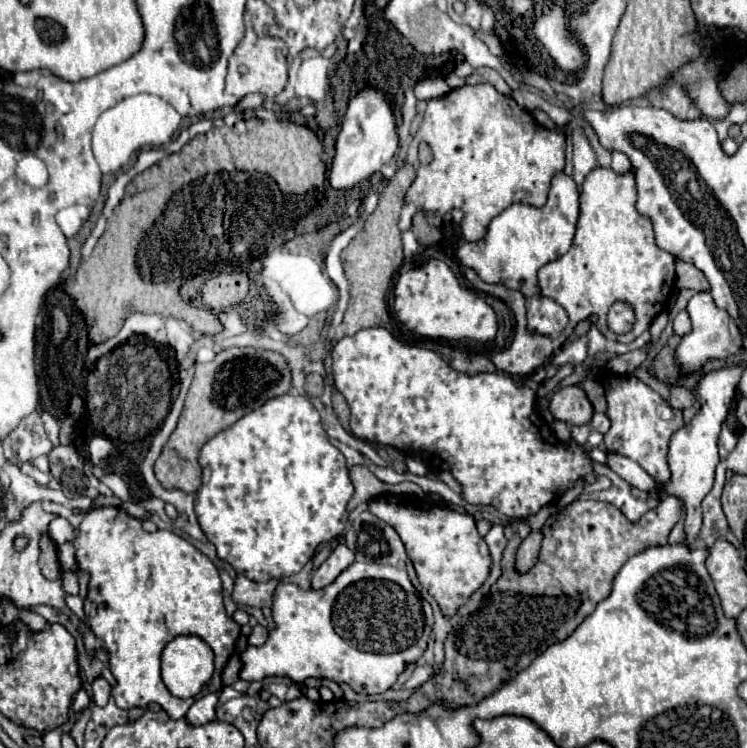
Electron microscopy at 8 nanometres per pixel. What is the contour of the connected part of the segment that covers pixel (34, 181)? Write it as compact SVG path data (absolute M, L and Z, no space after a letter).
M32 154L24 155L27 156L23 156L18 162L14 162L14 166L18 164L18 168L14 168L14 170L16 170L16 176L22 182L26 182L26 184L32 186L30 192L36 192L42 186L46 186L46 182L48 182L48 170L46 170L46 164L38 156L32 156Z

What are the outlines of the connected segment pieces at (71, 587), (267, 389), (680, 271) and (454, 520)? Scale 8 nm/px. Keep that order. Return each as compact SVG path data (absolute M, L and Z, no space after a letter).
M66 570L62 574L62 584L68 594L78 594L78 574L74 570Z
M226 348L218 352L212 362L200 364L188 390L180 422L156 462L156 478L166 488L196 492L200 486L200 464L196 464L196 456L204 442L232 426L248 412L260 408L264 402L288 394L290 386L292 374L286 358L270 350Z
M682 260L676 262L676 286L678 288L692 288L696 292L708 292L710 290L706 276L696 266L690 266Z
M412 494L376 496L368 502L368 510L398 532L414 564L418 582L426 586L428 594L440 604L444 616L454 616L490 576L492 556L470 514L434 503L426 504Z

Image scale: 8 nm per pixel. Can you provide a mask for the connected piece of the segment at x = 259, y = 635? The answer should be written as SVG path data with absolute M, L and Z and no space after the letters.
M258 624L258 626L252 628L252 634L250 634L250 638L248 638L248 644L250 644L250 646L262 646L262 644L266 642L266 638L268 638L266 628Z

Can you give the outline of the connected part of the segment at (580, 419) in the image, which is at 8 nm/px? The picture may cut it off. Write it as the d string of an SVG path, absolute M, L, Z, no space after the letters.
M568 386L562 388L560 392L556 392L550 400L550 414L554 416L554 420L566 422L566 424L588 424L592 418L592 404L588 402L586 394L582 388Z

